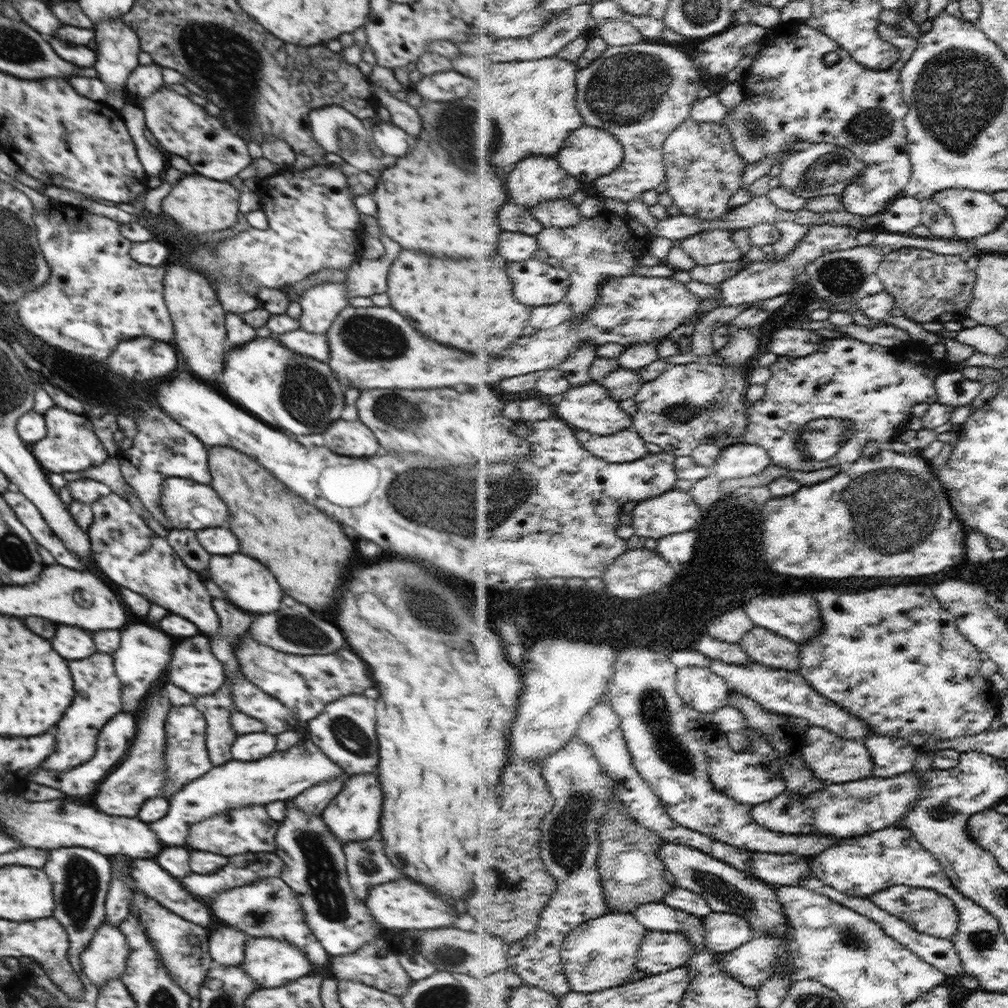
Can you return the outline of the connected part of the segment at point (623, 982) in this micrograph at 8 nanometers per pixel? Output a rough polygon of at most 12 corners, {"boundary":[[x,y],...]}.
{"boundary":[[634,913],[576,928],[562,950],[573,990],[628,985],[649,932]]}

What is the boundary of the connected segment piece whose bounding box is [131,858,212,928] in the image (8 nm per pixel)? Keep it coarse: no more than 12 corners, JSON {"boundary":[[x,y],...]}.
{"boundary":[[153,859],[132,860],[138,890],[183,920],[212,924],[207,902]]}

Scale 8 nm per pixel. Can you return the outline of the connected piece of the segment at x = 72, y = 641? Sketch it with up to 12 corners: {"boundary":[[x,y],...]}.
{"boundary":[[58,626],[50,644],[66,660],[96,652],[90,634]]}

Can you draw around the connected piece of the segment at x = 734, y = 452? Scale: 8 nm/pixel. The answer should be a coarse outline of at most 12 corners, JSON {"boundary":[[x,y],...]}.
{"boundary":[[764,446],[724,449],[713,472],[721,480],[760,474],[774,460]]}

